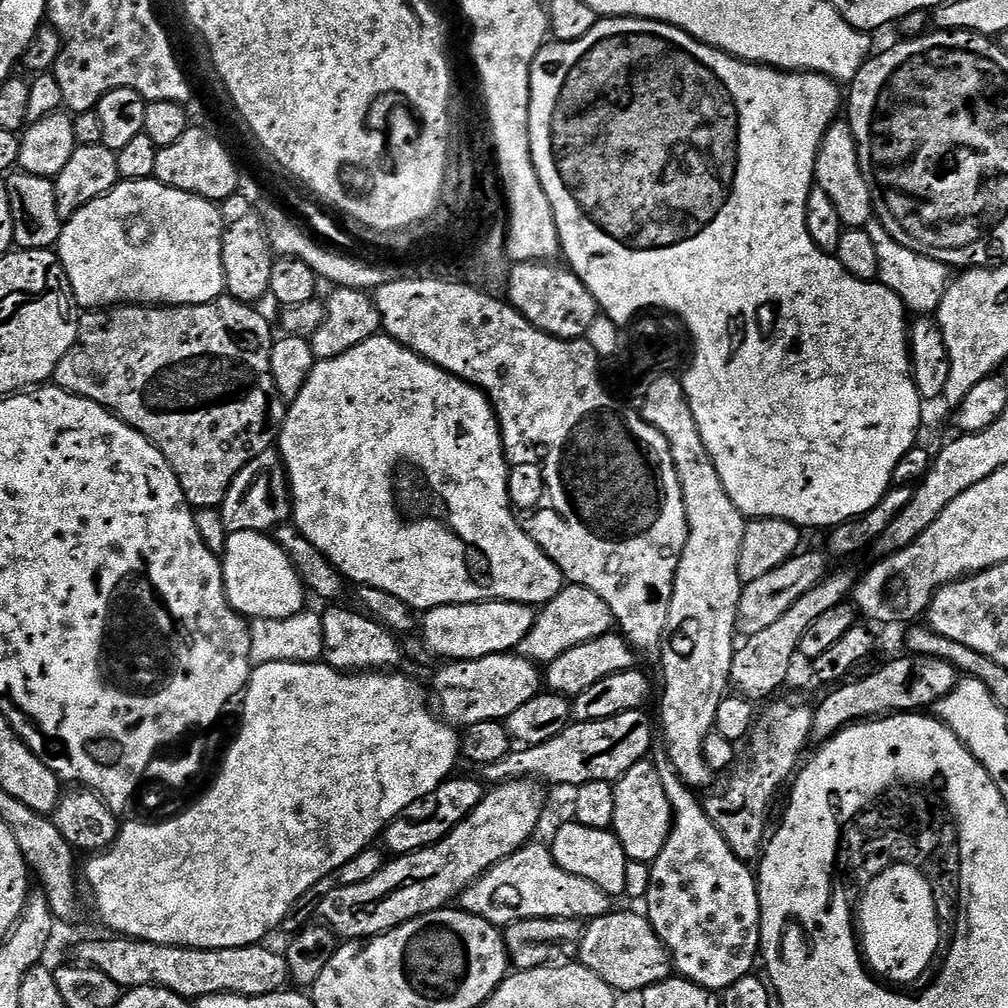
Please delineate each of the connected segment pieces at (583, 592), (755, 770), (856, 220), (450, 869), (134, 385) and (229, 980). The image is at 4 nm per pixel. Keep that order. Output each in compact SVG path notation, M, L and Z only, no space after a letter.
M568 584L549 604L537 611L534 626L530 626L530 634L522 638L518 652L537 666L547 666L554 662L554 658L566 654L566 650L611 633L613 628L610 606L606 606L606 602L602 602L602 598L594 594L594 590Z
M800 696L780 699L773 699L767 705L769 708L759 713L747 741L748 753L745 756L743 753L742 762L737 763L721 779L725 780L720 785L717 783L707 793L709 796L705 795L702 800L706 814L712 819L714 826L718 826L722 838L726 838L730 850L734 850L737 858L745 862L755 861L761 855L766 844L764 827L768 824L768 811L772 808L772 799L779 794L784 783L785 787L793 779L805 755L804 746L809 744L812 737L813 705L808 705Z
M837 118L826 130L822 146L818 150L814 184L815 187L826 190L826 194L830 194L830 199L838 210L838 218L842 218L845 228L866 228L874 216L872 191L860 165L858 146L847 119Z
M535 778L507 780L505 784L495 785L485 795L482 803L446 839L439 840L437 844L418 850L414 854L389 859L384 867L378 870L378 874L374 874L374 878L366 882L330 890L330 894L320 900L319 919L327 924L337 937L348 942L360 942L365 938L380 936L383 932L402 926L422 914L430 914L445 907L449 902L455 901L482 873L502 862L502 858L510 858L510 854L523 848L535 837L532 835L535 834L536 827L540 824L540 815L544 812L544 788L545 785Z
M225 294L218 300L211 300L205 304L182 304L179 306L113 306L103 310L88 310L78 320L78 338L70 350L66 350L66 358L58 362L54 377L55 387L66 390L75 396L84 396L87 400L98 402L108 412L113 412L122 422L126 422L138 434L142 434L157 450L170 462L170 470L178 478L182 490L186 494L188 503L193 509L215 508L223 504L234 478L247 466L251 460L258 458L258 454L269 451L277 443L280 427L284 424L286 402L278 394L274 386L274 374L270 370L270 350L274 333L273 325L262 314L258 314L255 307L234 300Z
M119 934L109 940L84 940L76 948L81 965L93 968L121 990L154 986L168 988L174 994L195 1002L206 994L242 994L257 996L281 991L289 983L288 961L263 943L237 948L179 948L173 944L151 944Z

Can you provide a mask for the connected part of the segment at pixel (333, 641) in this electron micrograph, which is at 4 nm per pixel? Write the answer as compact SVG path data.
M328 606L322 612L323 663L340 672L359 674L365 670L396 670L402 661L402 644L388 629L363 611Z

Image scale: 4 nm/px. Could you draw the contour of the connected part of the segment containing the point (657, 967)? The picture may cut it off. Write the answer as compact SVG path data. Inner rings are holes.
M613 910L595 916L583 925L578 941L579 963L585 964L602 982L612 987L613 992L636 992L642 994L650 986L669 979L673 975L672 955L658 938L647 915L636 912Z

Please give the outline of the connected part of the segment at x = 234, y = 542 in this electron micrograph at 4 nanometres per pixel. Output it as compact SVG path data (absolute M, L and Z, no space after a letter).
M233 532L222 555L224 585L230 606L245 618L290 618L305 611L306 589L292 560L271 535L263 532Z

